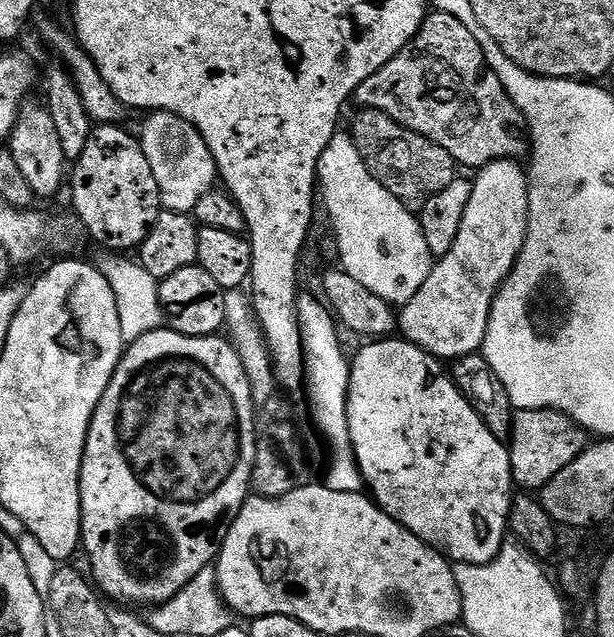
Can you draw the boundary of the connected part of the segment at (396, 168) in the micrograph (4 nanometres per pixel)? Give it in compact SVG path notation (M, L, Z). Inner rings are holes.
M362 108L354 120L354 145L360 150L368 170L405 208L420 210L428 198L440 194L456 178L456 161L444 146L400 126L388 114L375 108Z

